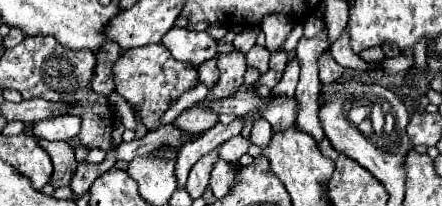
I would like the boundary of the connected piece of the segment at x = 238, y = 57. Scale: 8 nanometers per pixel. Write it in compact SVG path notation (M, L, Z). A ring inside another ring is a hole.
M233 50L229 54L217 54L217 68L221 72L219 82L217 82L215 90L207 94L205 100L225 98L225 96L233 94L235 88L239 88L243 84L243 74L247 70L245 54L239 50Z

